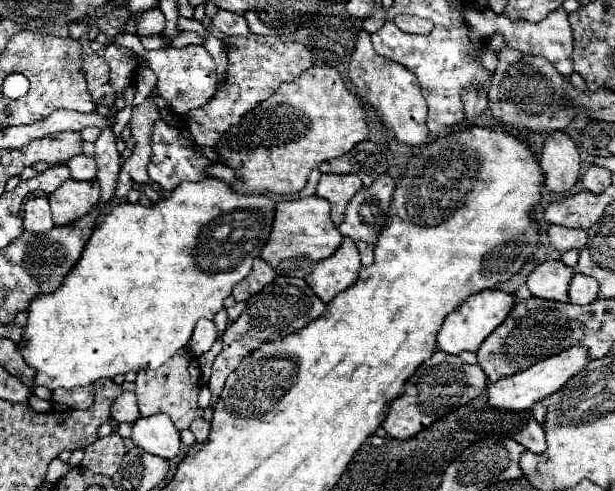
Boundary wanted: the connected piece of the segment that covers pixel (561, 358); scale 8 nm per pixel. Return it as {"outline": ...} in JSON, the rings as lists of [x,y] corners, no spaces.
{"outline":[[[583,346],[569,348],[561,354],[549,356],[549,360],[541,360],[541,364],[533,364],[533,368],[527,368],[525,372],[517,372],[513,376],[505,376],[505,380],[497,380],[497,384],[487,384],[487,400],[493,404],[493,408],[505,408],[505,410],[529,410],[537,400],[543,400],[557,392],[571,376],[575,376],[583,366],[589,362],[587,350]]]}

